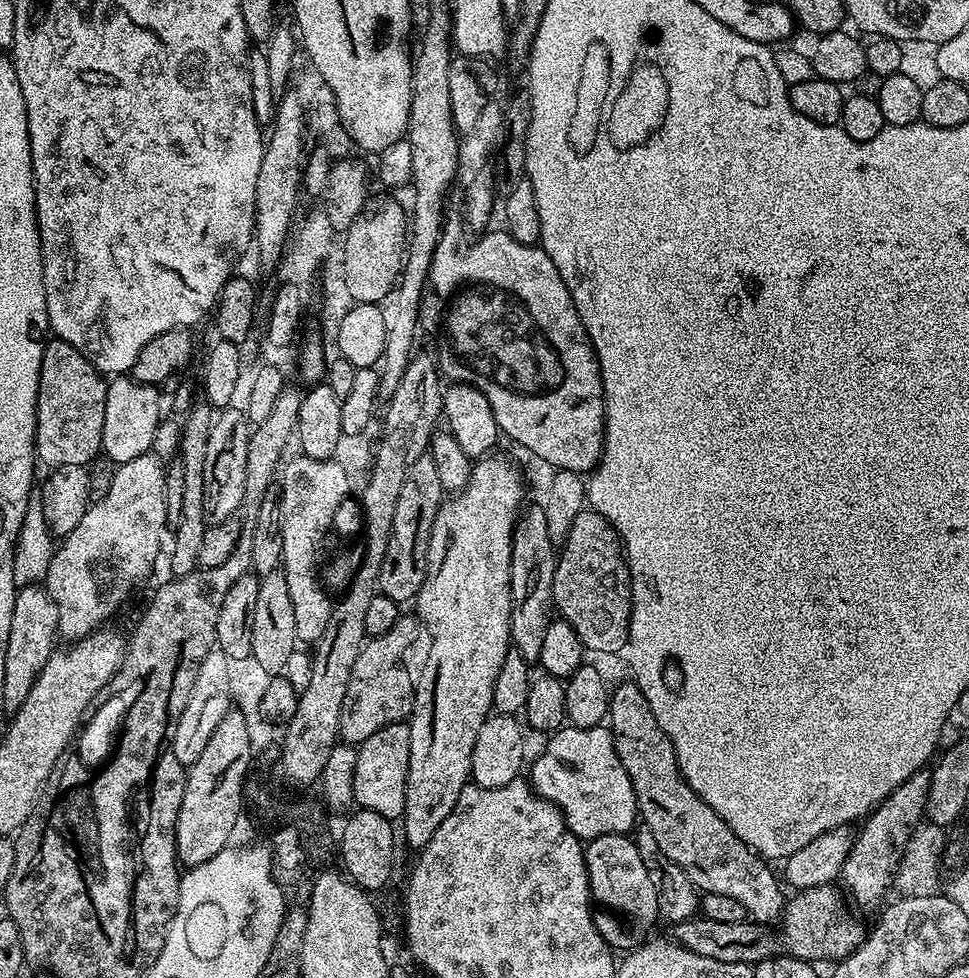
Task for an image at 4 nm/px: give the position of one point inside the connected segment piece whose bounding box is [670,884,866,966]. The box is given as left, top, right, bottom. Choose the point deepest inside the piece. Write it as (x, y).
(815, 926)

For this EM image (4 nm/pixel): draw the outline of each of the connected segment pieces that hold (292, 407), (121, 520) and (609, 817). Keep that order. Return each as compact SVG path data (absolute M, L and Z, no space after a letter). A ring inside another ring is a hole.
M292 382L285 383L278 394L270 415L266 422L255 425L248 433L248 445L246 446L246 484L243 502L243 524L240 529L238 546L222 566L213 568L197 567L196 571L169 579L169 584L164 584L152 596L148 609L140 616L130 636L130 643L136 652L149 656L149 663L154 669L149 671L145 678L145 685L138 700L134 702L136 712L140 708L146 708L150 716L150 708L173 707L174 691L170 688L172 684L172 668L176 663L176 656L180 651L180 644L193 641L203 641L211 648L216 647L216 627L218 626L218 614L222 610L222 598L226 598L226 590L238 578L249 575L252 572L252 559L250 558L250 538L254 530L254 520L258 510L262 506L262 498L273 491L274 481L278 476L278 465L285 459L284 447L288 444L288 436L293 435L296 423L298 422L298 410L302 406L303 393L296 389ZM276 463L277 468L276 468ZM273 479L273 480L272 480ZM248 508L248 509L247 509Z
M151 454L119 465L106 498L97 504L89 503L82 522L57 547L46 587L54 606L58 606L59 635L63 639L65 636L65 641L81 640L107 625L124 599L151 574L168 524L165 471L165 465Z
M607 726L599 728L561 727L547 737L544 751L531 761L530 768L532 768L532 776L530 775L532 791L543 800L549 800L555 808L560 809L566 826L581 842L587 842L606 834L623 836L637 827L635 826L638 824L636 795L630 778L626 774L626 766L622 766L614 750L614 738Z

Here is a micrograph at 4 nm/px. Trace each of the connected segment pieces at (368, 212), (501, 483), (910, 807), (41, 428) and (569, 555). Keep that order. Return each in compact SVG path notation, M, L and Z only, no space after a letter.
M376 196L364 201L364 208L358 212L353 224L343 233L344 252L342 251L342 263L346 287L357 304L379 304L384 295L396 285L400 279L406 241L410 231L410 220L406 215L406 208L396 200L388 196Z
M480 458L473 463L472 473L470 474L470 482L464 487L464 491L457 492L451 498L445 499L440 505L438 514L434 518L434 526L430 530L430 538L428 539L428 565L424 571L424 581L418 590L416 599L414 601L415 615L424 623L424 629L428 631L430 638L429 654L426 658L426 666L424 672L416 682L416 697L412 700L412 715L407 721L408 729L410 730L410 766L408 767L408 777L406 778L406 806L404 807L404 815L402 823L404 823L404 836L402 832L402 840L409 844L413 850L425 848L430 842L430 838L434 838L434 830L438 830L438 826L442 826L442 822L446 822L446 818L450 814L450 810L454 810L454 806L458 802L458 794L462 794L464 787L470 783L472 775L472 751L474 750L474 742L478 738L478 730L482 730L482 726L488 720L490 713L493 711L492 695L494 694L494 682L498 678L498 670L502 670L502 658L506 658L506 654L510 651L510 638L511 638L511 586L510 586L510 560L511 560L511 544L512 532L515 530L517 517L522 512L522 505L520 503L524 500L524 484L520 481L520 472L508 460L492 460L493 458Z
M921 770L910 774L899 789L885 798L877 808L859 825L850 854L840 871L842 888L849 897L853 896L862 907L876 904L893 887L893 880L899 870L900 859L906 844L917 827L925 819L925 796L930 790L931 771Z
M52 338L45 343L36 403L36 458L49 469L88 466L101 455L108 380L73 344Z
M585 510L578 514L578 518L574 518L556 557L551 603L559 619L572 626L574 634L578 634L581 644L589 653L625 651L628 623L632 617L632 578L628 575L628 562L624 558L624 545L620 543L620 536L610 526L610 522L602 518L602 514Z

